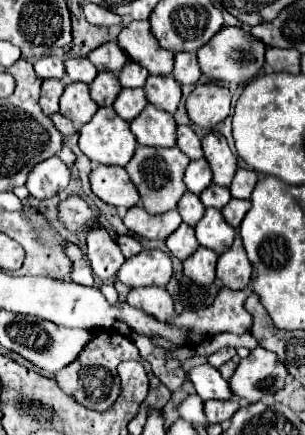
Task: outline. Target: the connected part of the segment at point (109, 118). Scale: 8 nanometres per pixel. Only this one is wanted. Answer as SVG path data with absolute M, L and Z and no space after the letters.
M99 107L89 123L79 131L79 147L91 159L92 168L99 165L125 167L135 153L137 141L113 107Z

